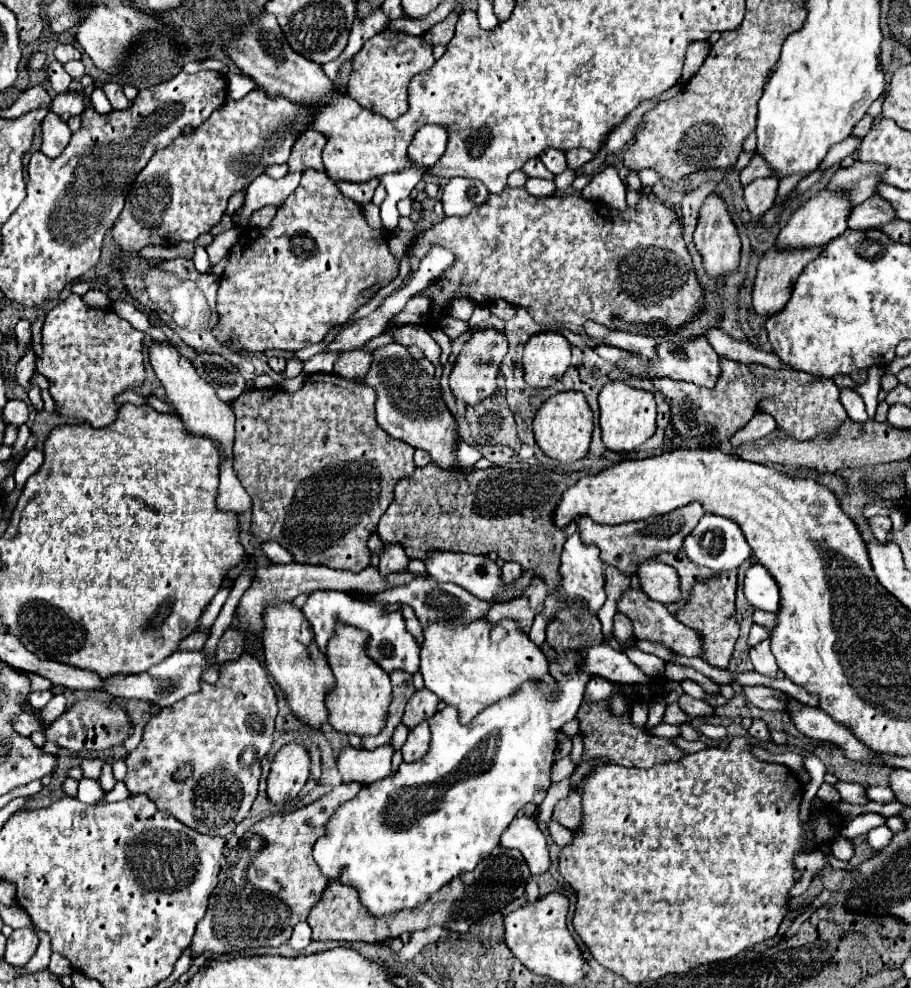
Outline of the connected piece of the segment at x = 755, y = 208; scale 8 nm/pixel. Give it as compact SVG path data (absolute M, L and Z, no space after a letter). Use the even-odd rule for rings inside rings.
M772 176L758 178L758 180L750 182L748 186L744 186L744 202L746 202L748 212L754 218L762 216L774 204L776 188L778 188L778 180Z

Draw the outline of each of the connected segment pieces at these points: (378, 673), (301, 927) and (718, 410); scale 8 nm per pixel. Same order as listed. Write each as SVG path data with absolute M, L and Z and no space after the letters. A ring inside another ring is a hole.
M336 626L336 634L328 642L328 662L336 676L336 686L328 694L328 710L330 724L338 732L364 736L376 736L384 728L384 720L388 720L388 708L392 702L392 684L390 676L368 658L364 650L364 642L368 634L354 626ZM366 686L370 686L366 690Z
M308 922L296 924L296 928L294 928L288 944L290 944L294 950L304 950L310 942L312 942L312 928L310 928L310 924L308 924Z
M720 356L722 374L714 388L696 386L692 382L674 382L670 378L656 378L654 388L664 394L670 406L670 424L678 436L704 436L708 428L716 428L720 444L728 446L730 438L748 424L748 420L760 410L776 420L776 428L796 440L814 440L816 436L834 436L840 424L848 420L844 406L840 404L840 388L830 378L808 376L798 370L772 370L762 364L746 364Z

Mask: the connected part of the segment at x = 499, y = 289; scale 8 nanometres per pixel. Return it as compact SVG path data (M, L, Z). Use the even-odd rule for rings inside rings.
M504 188L500 194L490 194L488 202L468 216L444 218L416 236L414 248L408 254L410 274L416 272L432 244L448 248L456 256L454 264L418 294L428 298L434 320L444 318L456 298L470 298L478 304L506 300L512 306L522 306L540 326L582 326L586 320L596 320L598 324L614 328L610 316L620 316L626 322L666 322L670 330L676 330L698 312L704 300L692 268L692 258L682 240L680 216L660 202L650 202L644 192L640 192L636 210L614 210L612 218L608 206L588 202L580 194L536 198L524 188Z

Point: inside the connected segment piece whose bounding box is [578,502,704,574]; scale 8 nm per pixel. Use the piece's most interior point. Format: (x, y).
(626, 546)

